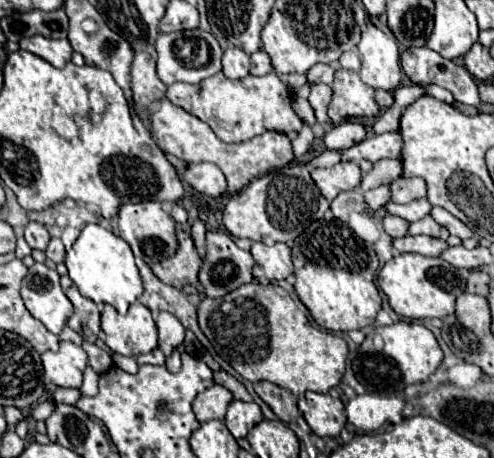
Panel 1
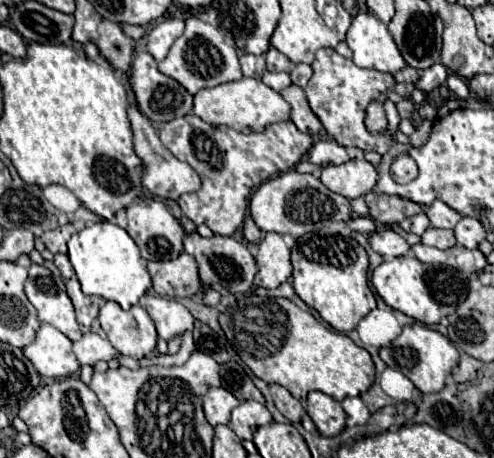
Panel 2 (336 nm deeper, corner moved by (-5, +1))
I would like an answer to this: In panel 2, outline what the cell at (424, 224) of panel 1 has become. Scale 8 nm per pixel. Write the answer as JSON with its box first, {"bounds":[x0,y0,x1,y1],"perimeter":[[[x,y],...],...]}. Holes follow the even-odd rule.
{"bounds":[422,227,456,249],"perimeter":[[[428,227],[422,235],[422,243],[424,245],[432,245],[432,247],[440,247],[440,249],[448,249],[456,245],[456,237],[452,233],[452,229],[436,229],[436,227]]]}

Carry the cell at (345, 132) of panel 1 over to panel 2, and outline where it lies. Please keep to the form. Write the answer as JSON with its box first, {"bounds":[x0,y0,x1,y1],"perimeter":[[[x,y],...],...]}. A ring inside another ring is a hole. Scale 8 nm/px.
{"bounds":[308,139,350,167],"perimeter":[[[326,139],[326,141],[314,143],[308,161],[326,167],[326,165],[340,165],[340,163],[346,163],[348,159],[350,159],[350,157],[348,157],[348,153],[346,153],[346,147],[338,145],[338,143],[332,141],[332,139]]]}

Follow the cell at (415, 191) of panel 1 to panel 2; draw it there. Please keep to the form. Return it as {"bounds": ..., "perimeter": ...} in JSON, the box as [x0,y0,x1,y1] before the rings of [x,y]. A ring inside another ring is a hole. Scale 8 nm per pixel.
{"bounds":[364,191,424,225],"perimeter":[[[370,191],[370,193],[366,193],[364,199],[370,209],[370,217],[380,225],[400,223],[400,219],[406,219],[406,217],[412,217],[412,215],[424,211],[424,207],[420,203],[414,203],[414,201],[398,197],[398,195]]]}

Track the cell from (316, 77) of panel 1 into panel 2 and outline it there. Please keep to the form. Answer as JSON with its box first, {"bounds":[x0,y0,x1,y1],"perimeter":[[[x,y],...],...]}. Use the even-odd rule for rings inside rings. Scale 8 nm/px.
{"bounds":[290,63,312,89],"perimeter":[[[300,63],[300,65],[296,65],[296,67],[294,67],[294,71],[290,71],[290,75],[292,75],[292,83],[304,89],[304,87],[308,85],[310,77],[312,77],[312,67],[310,67],[310,65]]]}

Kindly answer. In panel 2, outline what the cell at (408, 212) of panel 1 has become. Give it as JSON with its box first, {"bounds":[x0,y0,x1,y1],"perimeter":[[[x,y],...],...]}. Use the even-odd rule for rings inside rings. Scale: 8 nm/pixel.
{"bounds":[424,199,462,229],"perimeter":[[[436,199],[430,207],[424,209],[428,219],[430,219],[430,225],[432,227],[442,227],[442,229],[454,229],[454,225],[462,219],[460,213],[452,211],[444,201]]]}

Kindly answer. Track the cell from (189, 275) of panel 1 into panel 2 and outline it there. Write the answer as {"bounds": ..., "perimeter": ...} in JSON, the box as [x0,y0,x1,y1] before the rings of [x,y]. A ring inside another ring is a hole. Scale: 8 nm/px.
{"bounds":[148,253,200,297],"perimeter":[[[188,253],[172,261],[150,261],[148,273],[154,291],[162,297],[192,297],[200,289],[196,259]]]}

